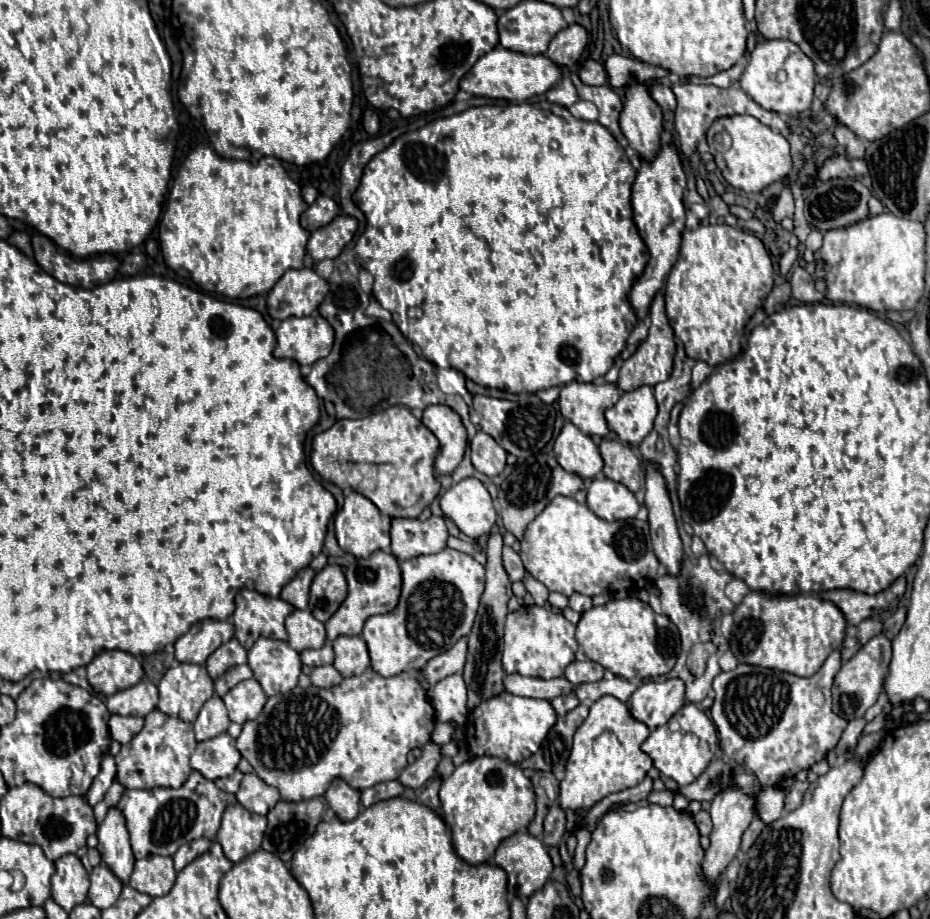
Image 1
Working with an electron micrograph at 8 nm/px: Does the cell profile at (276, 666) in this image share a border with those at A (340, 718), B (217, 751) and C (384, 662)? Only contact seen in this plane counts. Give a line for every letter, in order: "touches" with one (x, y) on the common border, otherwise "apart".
A: touches (283, 693)
B: apart
C: apart

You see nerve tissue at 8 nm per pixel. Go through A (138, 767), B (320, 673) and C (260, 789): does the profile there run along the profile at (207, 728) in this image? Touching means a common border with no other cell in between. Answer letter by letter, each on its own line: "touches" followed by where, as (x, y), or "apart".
A: touches (194, 732)
B: apart
C: apart

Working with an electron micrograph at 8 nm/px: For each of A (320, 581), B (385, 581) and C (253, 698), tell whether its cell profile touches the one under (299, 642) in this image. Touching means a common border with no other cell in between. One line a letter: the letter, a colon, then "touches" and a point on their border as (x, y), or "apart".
A: touches (314, 616)
B: touches (325, 632)
C: apart

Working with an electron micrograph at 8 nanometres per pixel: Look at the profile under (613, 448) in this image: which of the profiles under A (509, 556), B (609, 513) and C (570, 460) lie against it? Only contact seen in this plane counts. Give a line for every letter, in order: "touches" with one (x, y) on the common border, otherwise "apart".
A: apart
B: touches (619, 482)
C: touches (601, 456)

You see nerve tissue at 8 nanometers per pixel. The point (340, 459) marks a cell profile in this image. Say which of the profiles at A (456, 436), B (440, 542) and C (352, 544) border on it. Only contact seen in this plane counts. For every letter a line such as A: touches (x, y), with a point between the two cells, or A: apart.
A: touches (436, 439)
B: touches (404, 517)
C: touches (370, 501)

